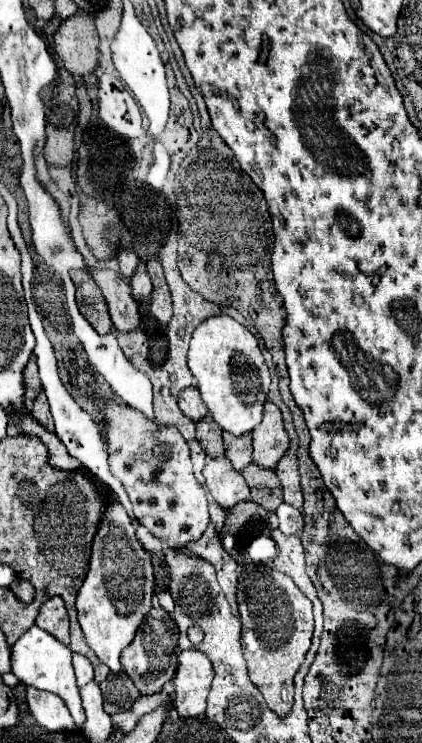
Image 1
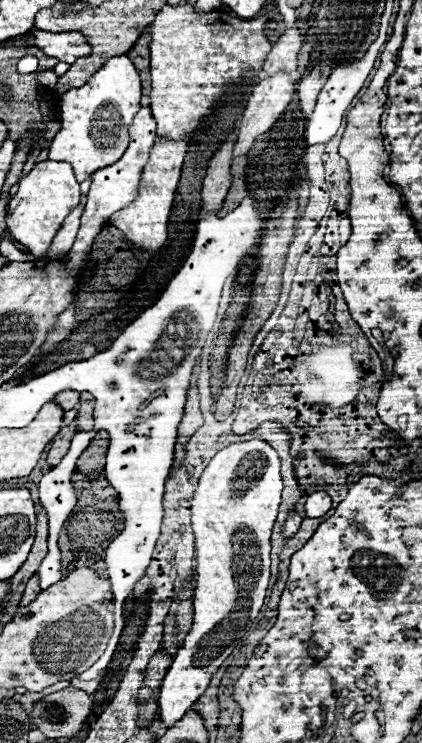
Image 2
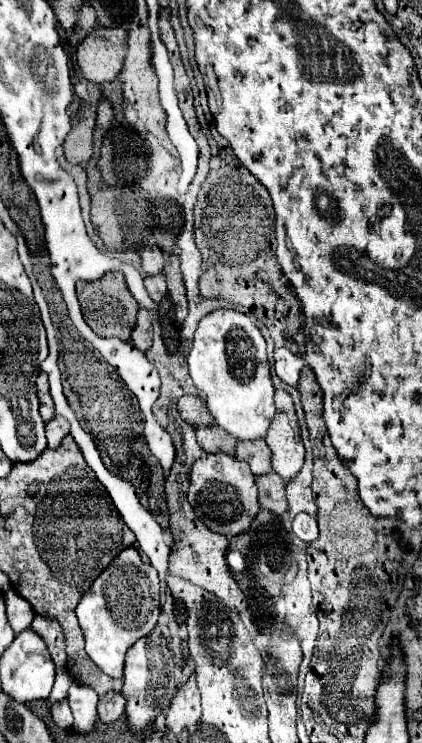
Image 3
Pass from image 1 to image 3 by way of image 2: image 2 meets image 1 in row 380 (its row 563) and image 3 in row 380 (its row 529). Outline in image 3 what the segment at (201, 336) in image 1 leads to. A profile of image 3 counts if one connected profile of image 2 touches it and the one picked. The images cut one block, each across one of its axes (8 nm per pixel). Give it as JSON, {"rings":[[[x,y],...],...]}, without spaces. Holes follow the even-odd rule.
{"rings":[[[214,310],[206,314],[194,334],[188,368],[190,378],[206,396],[206,406],[220,428],[238,440],[266,438],[276,414],[274,384],[266,358],[266,340],[246,314],[236,310]]]}

